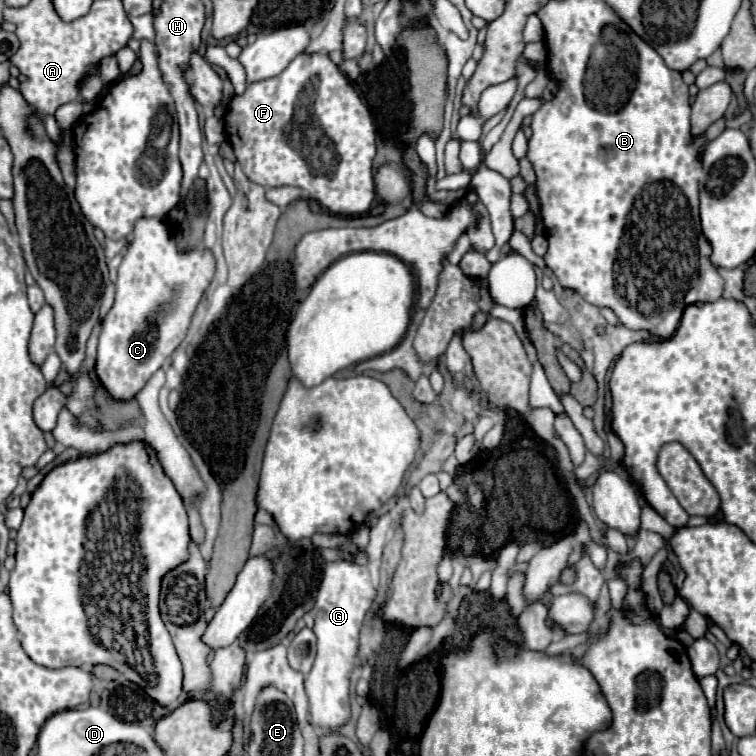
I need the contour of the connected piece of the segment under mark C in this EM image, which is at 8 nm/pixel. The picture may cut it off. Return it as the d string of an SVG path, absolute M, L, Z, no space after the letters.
M142 217L118 267L116 301L102 321L96 369L104 389L120 401L132 399L184 341L190 317L210 285L216 259L208 249L182 251L164 217Z

